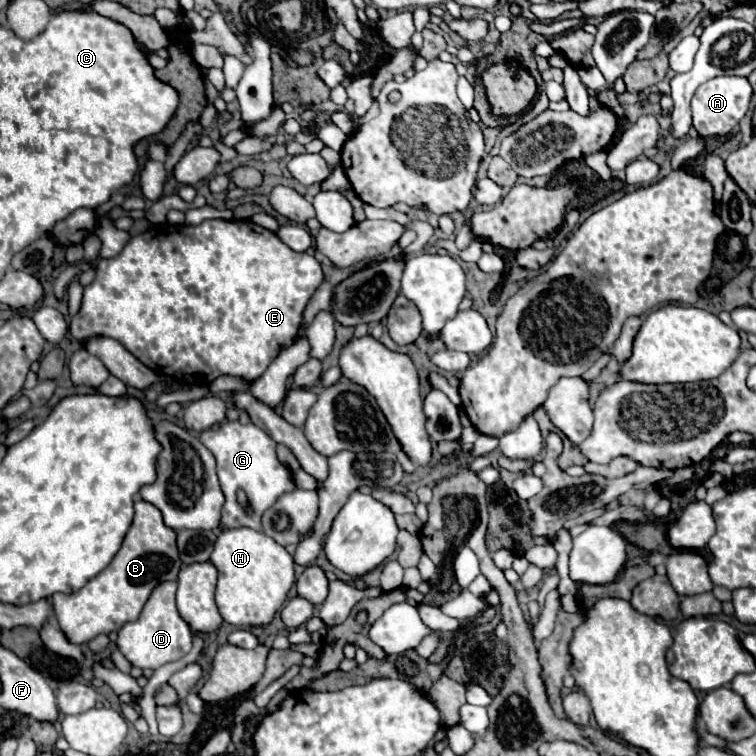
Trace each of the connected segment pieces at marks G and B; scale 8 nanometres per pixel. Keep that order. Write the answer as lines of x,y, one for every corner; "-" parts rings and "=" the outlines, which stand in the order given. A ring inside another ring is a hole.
224,421
216,429
206,429
200,433
200,441
216,457
220,485
222,485
222,491
226,495
220,527
222,529
250,527
250,529
262,531
260,515
264,515
264,511
268,507
272,507
272,503
276,503
276,499
280,495
296,489
294,479
292,479
292,471
286,465
282,465
276,457
276,441
270,435
266,435
262,429
258,429
256,425
252,425
252,423
242,425
240,421
-
238,489
248,495
248,499
254,507
254,515
248,515
240,507
240,503
236,501
=
142,499
134,501
134,521
120,551
114,555
112,563
90,579
76,593
56,593
52,595
56,619
72,643
86,643
100,633
118,631
124,623
136,621
148,595
160,583
162,573
174,573
174,581
182,569
182,559
176,547
176,531
170,529
160,509

